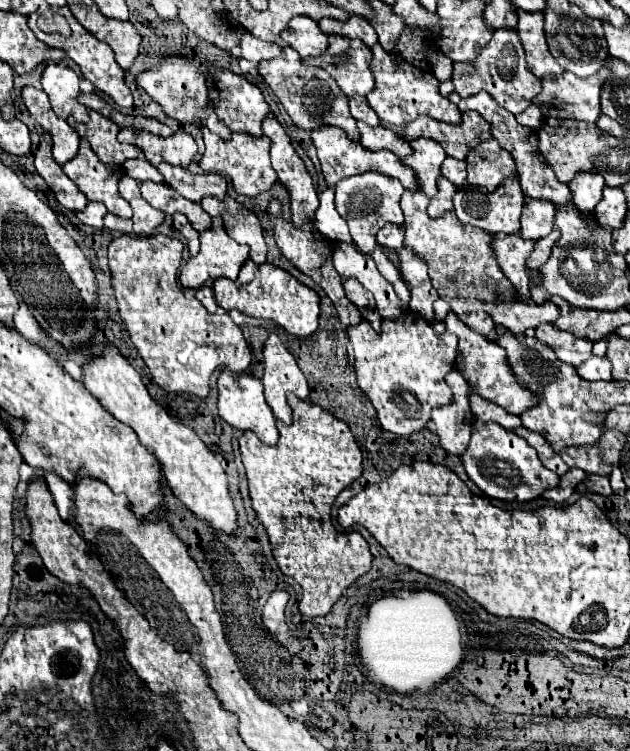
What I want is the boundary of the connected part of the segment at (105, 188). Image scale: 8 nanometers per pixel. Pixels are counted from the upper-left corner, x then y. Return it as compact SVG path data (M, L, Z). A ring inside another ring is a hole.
M81 138L77 156L63 164L63 170L79 186L87 200L103 202L115 216L131 218L129 202L123 200L117 192L117 182L123 176L121 166L105 166L103 162L99 162L85 138Z

